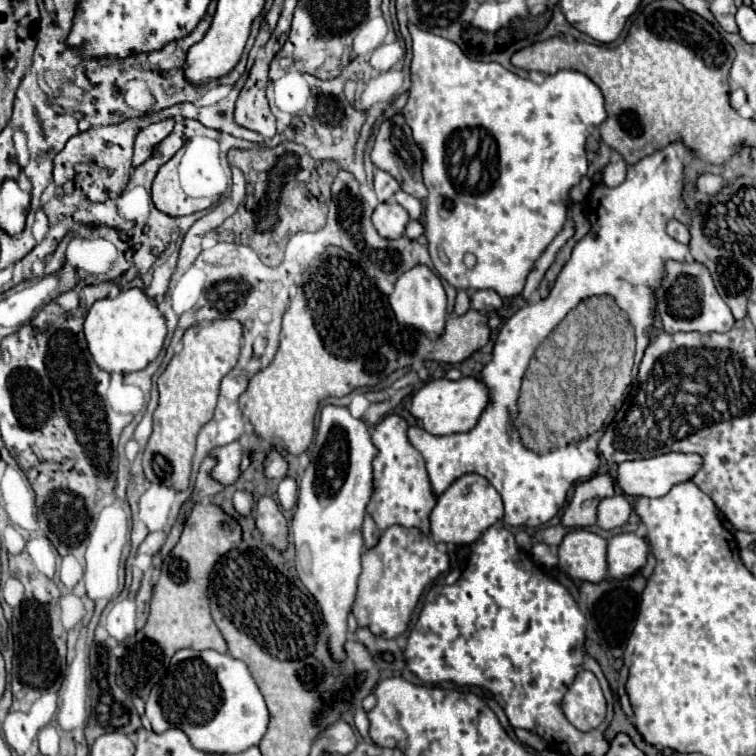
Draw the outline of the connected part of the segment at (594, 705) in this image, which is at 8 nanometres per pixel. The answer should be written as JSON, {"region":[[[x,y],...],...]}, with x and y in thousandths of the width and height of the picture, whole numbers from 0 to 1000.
{"region":[[[778,886],[767,889],[751,918],[746,921],[743,939],[749,950],[770,968],[786,966],[802,944],[802,926],[788,894]]]}

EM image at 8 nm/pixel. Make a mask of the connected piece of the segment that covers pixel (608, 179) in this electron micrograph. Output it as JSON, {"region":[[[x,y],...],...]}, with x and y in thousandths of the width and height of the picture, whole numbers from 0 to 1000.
{"region":[[[817,212],[812,217],[804,217],[796,225],[796,241],[804,243],[804,246],[823,243],[825,241],[825,233],[828,233],[828,214],[825,212]]]}

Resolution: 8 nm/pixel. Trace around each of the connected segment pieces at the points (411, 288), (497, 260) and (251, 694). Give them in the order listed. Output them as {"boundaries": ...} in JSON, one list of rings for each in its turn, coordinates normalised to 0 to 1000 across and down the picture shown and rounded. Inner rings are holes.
{"boundaries":[[[[548,352],[526,368],[516,392],[516,405],[526,429],[545,431],[563,444],[585,444],[590,429],[590,386],[582,368],[566,352]]],[[[540,32],[542,48],[545,48],[545,85],[542,85],[542,124],[540,135],[532,146],[532,153],[537,164],[545,172],[548,188],[556,193],[561,204],[561,217],[558,217],[558,233],[561,243],[566,249],[566,262],[563,262],[563,275],[561,275],[561,299],[563,299],[563,315],[566,315],[566,331],[569,341],[574,347],[574,354],[579,362],[598,376],[606,384],[640,384],[648,381],[659,386],[664,394],[677,397],[690,389],[696,368],[701,357],[706,354],[706,347],[717,339],[717,333],[725,328],[725,323],[735,315],[735,310],[746,302],[749,286],[751,286],[751,272],[754,272],[754,249],[767,241],[767,235],[775,230],[775,183],[786,175],[788,167],[794,167],[802,159],[802,146],[799,146],[799,130],[794,116],[772,98],[757,95],[757,93],[741,93],[730,101],[722,101],[717,111],[706,111],[698,103],[688,103],[680,95],[669,93],[667,87],[656,82],[632,82],[616,77],[616,71],[595,53],[577,48],[566,40],[556,40],[550,32]],[[614,336],[627,336],[630,349],[624,344],[616,344]]],[[[238,860],[228,868],[222,892],[201,907],[193,929],[193,950],[204,968],[238,963],[259,992],[315,997],[347,979],[357,947],[323,876],[286,860]]]]}

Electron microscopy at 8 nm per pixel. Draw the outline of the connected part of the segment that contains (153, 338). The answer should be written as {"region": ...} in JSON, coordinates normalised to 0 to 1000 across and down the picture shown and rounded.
{"region":[[[172,381],[153,394],[124,399],[111,426],[111,444],[130,487],[138,487],[143,495],[172,495],[193,487],[212,468],[220,447],[220,423],[204,397],[188,384]]]}

